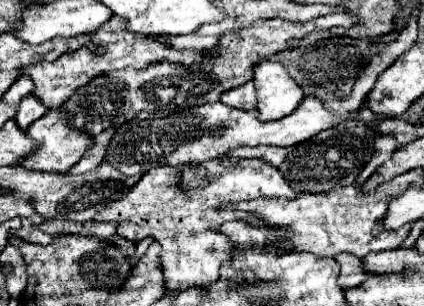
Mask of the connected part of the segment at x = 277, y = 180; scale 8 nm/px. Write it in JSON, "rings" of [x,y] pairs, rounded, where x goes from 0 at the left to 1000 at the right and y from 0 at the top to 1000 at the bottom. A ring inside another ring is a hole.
{"rings":[[[524,513],[524,520],[495,520],[481,533],[491,572],[500,578],[495,598],[486,611],[462,611],[448,624],[429,618],[429,585],[425,585],[425,552],[406,552],[406,546],[358,546],[349,565],[335,572],[335,585],[302,618],[302,631],[292,631],[292,644],[255,663],[255,683],[236,690],[226,703],[222,722],[274,722],[274,768],[302,781],[302,788],[335,788],[340,775],[358,775],[363,788],[373,788],[382,801],[377,820],[377,873],[387,892],[387,931],[392,944],[434,944],[439,931],[491,931],[505,925],[519,886],[524,853],[533,853],[542,833],[552,827],[547,794],[538,788],[533,768],[524,761],[505,761],[495,755],[509,735],[524,735],[528,722],[557,722],[571,716],[580,729],[604,729],[608,716],[585,703],[585,696],[566,696],[566,690],[547,690],[547,683],[514,683],[528,663],[557,663],[557,650],[608,650],[608,644],[698,644],[698,631],[689,624],[689,611],[670,592],[665,565],[642,546],[637,533],[618,526],[618,520],[557,520],[557,513]]]}

